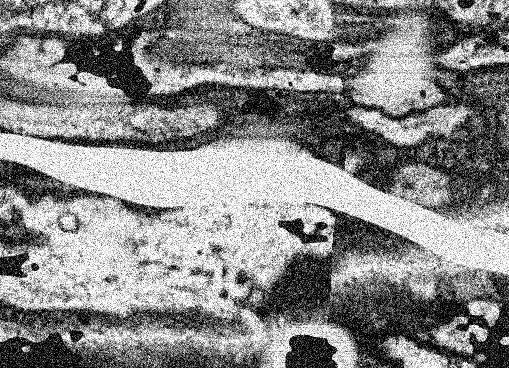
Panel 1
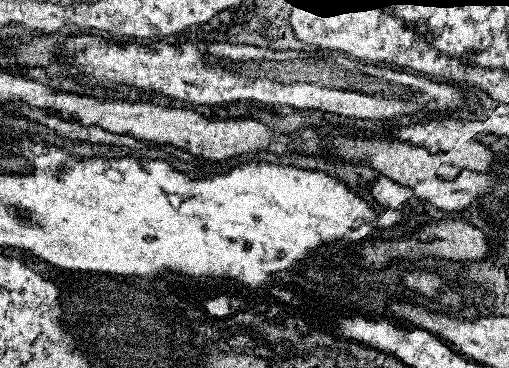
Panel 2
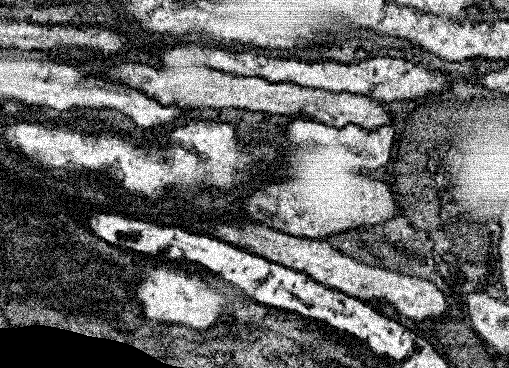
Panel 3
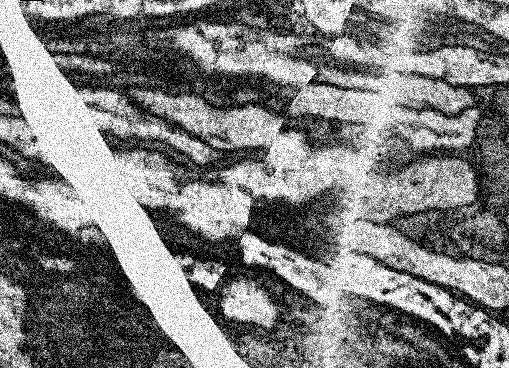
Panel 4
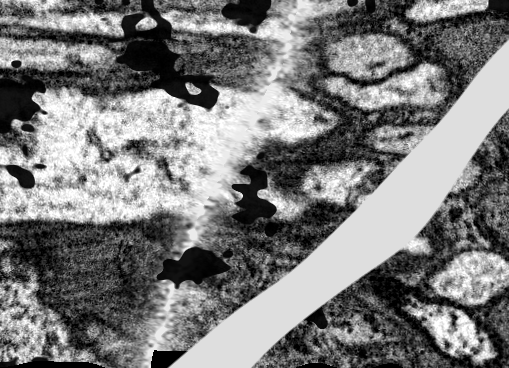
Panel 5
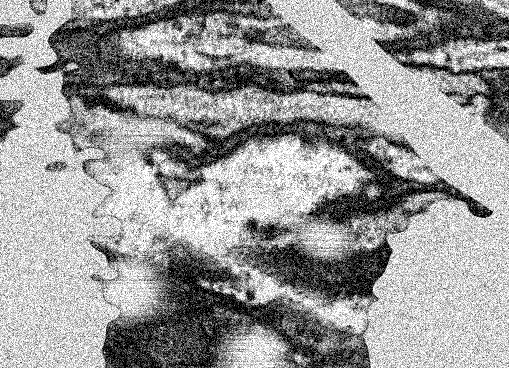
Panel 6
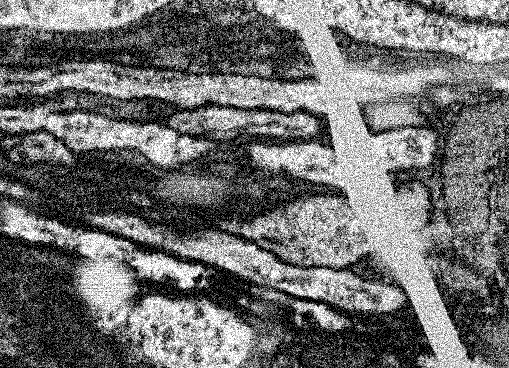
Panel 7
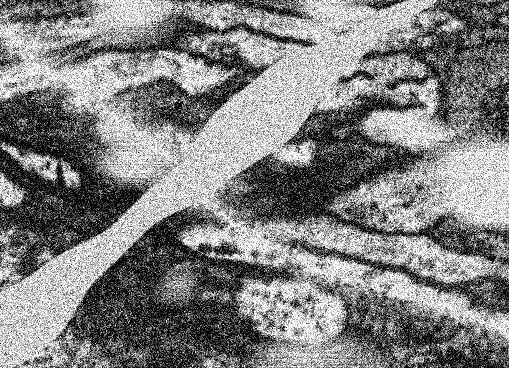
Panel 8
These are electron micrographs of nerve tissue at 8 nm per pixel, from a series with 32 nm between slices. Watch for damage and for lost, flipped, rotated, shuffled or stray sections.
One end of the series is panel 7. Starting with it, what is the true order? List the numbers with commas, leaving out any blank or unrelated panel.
7, 8, 3, 4, 6, 2, 1, 5

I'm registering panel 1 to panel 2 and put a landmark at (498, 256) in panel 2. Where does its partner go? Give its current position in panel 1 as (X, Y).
(450, 200)

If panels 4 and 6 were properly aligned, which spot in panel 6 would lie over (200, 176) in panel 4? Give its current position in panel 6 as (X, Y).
(197, 176)

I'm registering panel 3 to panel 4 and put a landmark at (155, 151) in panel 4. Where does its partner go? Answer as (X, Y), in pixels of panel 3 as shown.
(96, 114)

